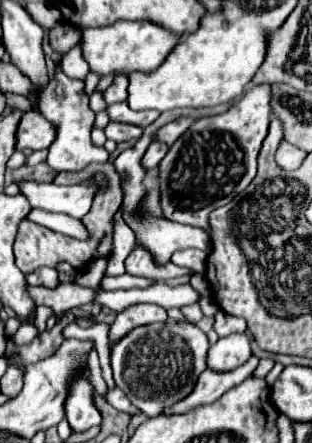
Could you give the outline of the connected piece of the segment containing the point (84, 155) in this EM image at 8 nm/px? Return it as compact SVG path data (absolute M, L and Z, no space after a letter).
M56 69L54 81L46 85L46 93L42 93L42 115L54 125L56 139L48 149L46 163L54 171L80 171L90 163L106 163L108 151L94 147L90 141L90 131L94 123L94 113L88 107L88 95L82 93L84 83L68 79L60 69Z

